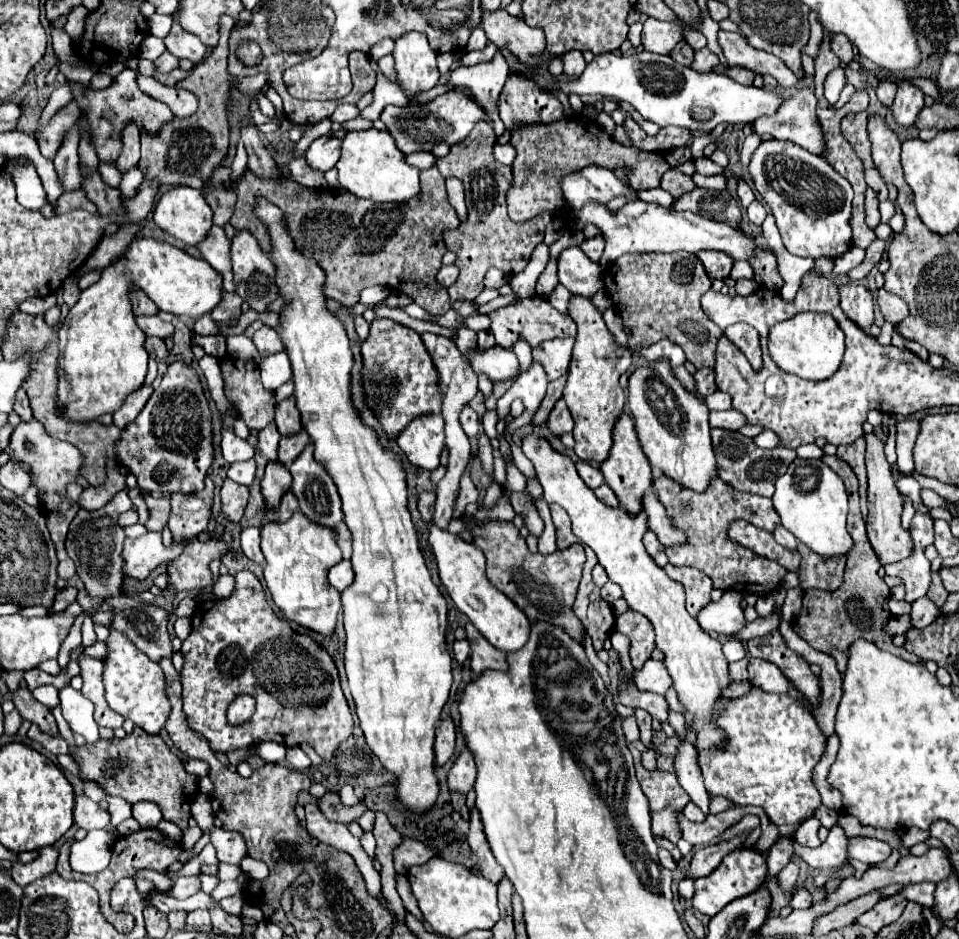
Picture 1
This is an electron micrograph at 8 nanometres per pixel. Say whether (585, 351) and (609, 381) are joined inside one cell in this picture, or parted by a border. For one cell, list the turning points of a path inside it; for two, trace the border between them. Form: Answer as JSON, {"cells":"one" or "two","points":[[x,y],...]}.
{"cells":"one","points":[[598,366]]}

